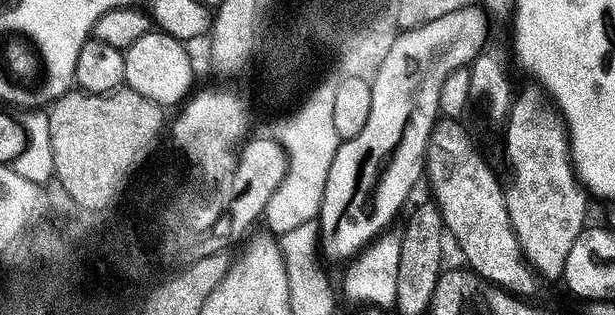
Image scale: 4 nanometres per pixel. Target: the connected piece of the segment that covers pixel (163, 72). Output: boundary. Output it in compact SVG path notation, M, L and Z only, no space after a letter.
M161 32L145 34L140 40L136 40L136 44L132 44L130 50L125 51L126 86L163 108L174 105L177 107L179 104L185 103L192 90L190 85L194 82L194 62L190 59L190 54L186 50L189 50L187 43L179 42L168 34Z

